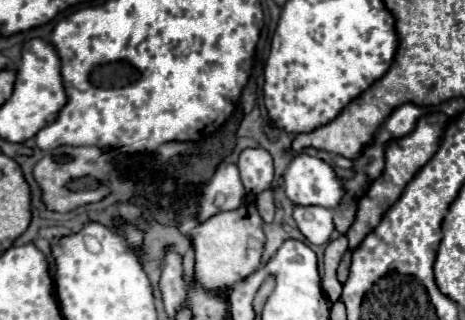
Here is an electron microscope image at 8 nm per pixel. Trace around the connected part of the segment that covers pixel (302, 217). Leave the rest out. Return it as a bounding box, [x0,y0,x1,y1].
[293,205,335,245]

